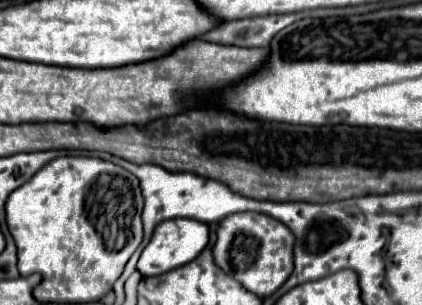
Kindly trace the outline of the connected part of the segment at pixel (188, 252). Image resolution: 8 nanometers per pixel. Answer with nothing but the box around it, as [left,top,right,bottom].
[137,219,209,277]

